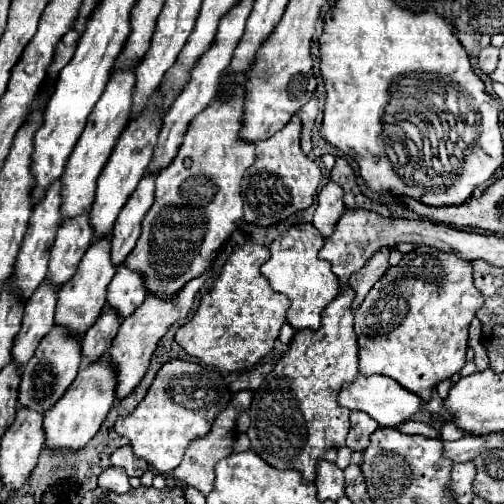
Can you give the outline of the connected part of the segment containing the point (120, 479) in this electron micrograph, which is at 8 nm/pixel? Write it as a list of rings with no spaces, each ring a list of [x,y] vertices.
[[[109,467],[109,469],[101,471],[101,475],[99,475],[99,487],[115,491],[115,493],[125,493],[127,489],[131,489],[127,473],[121,467]]]

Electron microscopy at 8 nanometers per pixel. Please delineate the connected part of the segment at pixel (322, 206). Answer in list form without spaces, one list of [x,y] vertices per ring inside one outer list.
[[[329,181],[319,197],[317,197],[317,209],[315,209],[315,217],[313,217],[313,225],[319,233],[325,235],[325,239],[331,235],[331,231],[335,229],[335,223],[339,221],[339,215],[343,215],[345,207],[343,207],[343,189]]]

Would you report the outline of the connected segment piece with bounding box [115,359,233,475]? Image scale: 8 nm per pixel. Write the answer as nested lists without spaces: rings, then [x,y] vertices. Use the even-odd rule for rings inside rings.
[[[171,359],[161,367],[139,407],[115,423],[115,431],[129,437],[137,457],[149,461],[157,473],[169,475],[181,463],[189,443],[211,431],[215,417],[227,409],[231,397],[233,393],[217,369]]]

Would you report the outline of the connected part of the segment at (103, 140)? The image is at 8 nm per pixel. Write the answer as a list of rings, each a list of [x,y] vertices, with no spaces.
[[[135,67],[115,71],[107,83],[105,93],[101,95],[93,113],[89,115],[87,127],[81,133],[81,137],[79,137],[79,141],[67,161],[65,173],[61,175],[61,219],[73,219],[73,217],[79,217],[91,209],[93,199],[95,199],[97,177],[99,177],[101,169],[105,167],[119,135],[127,127],[133,91],[135,91]]]

